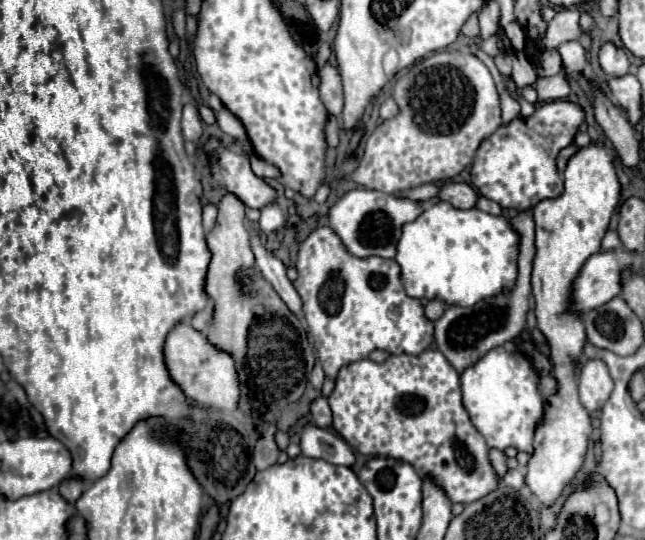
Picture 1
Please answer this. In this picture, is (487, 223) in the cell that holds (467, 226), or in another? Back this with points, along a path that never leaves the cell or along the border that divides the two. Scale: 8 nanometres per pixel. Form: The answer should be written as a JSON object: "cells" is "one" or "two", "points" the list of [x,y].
{"cells":"one","points":[[485,225]]}

